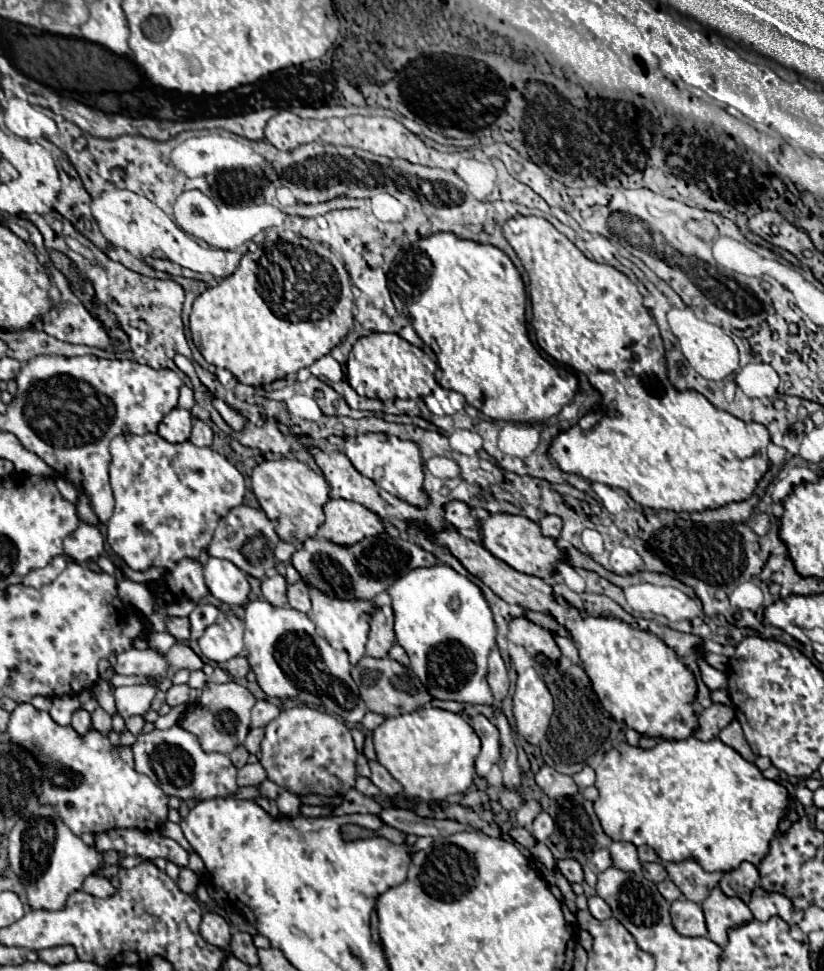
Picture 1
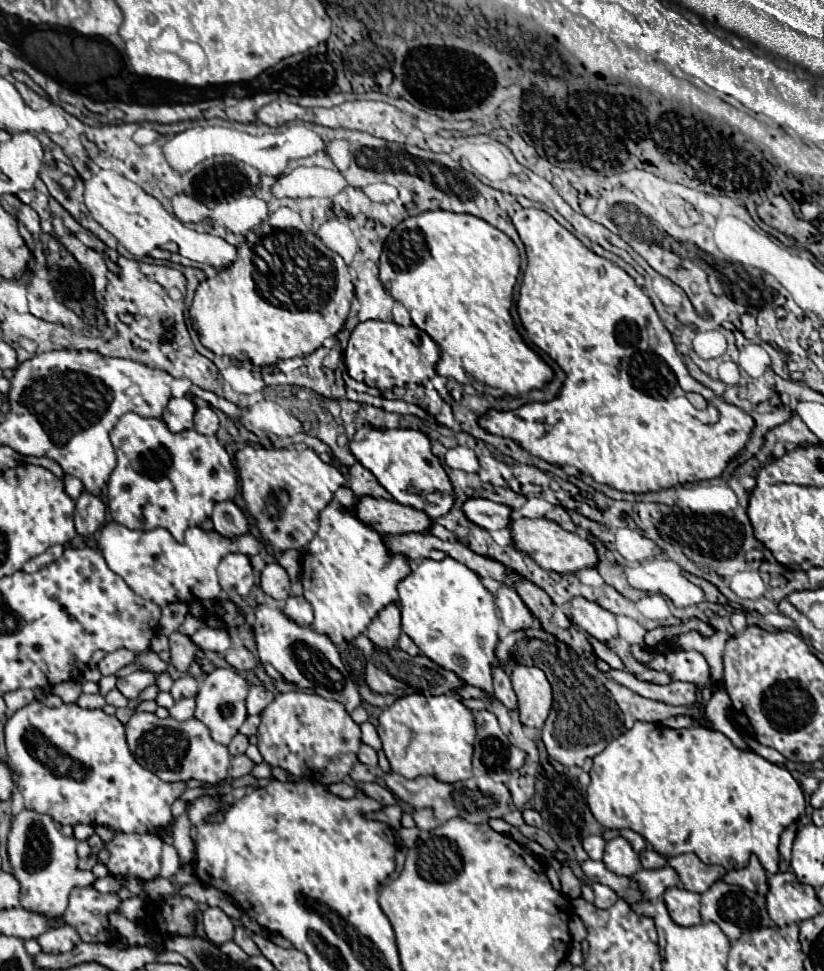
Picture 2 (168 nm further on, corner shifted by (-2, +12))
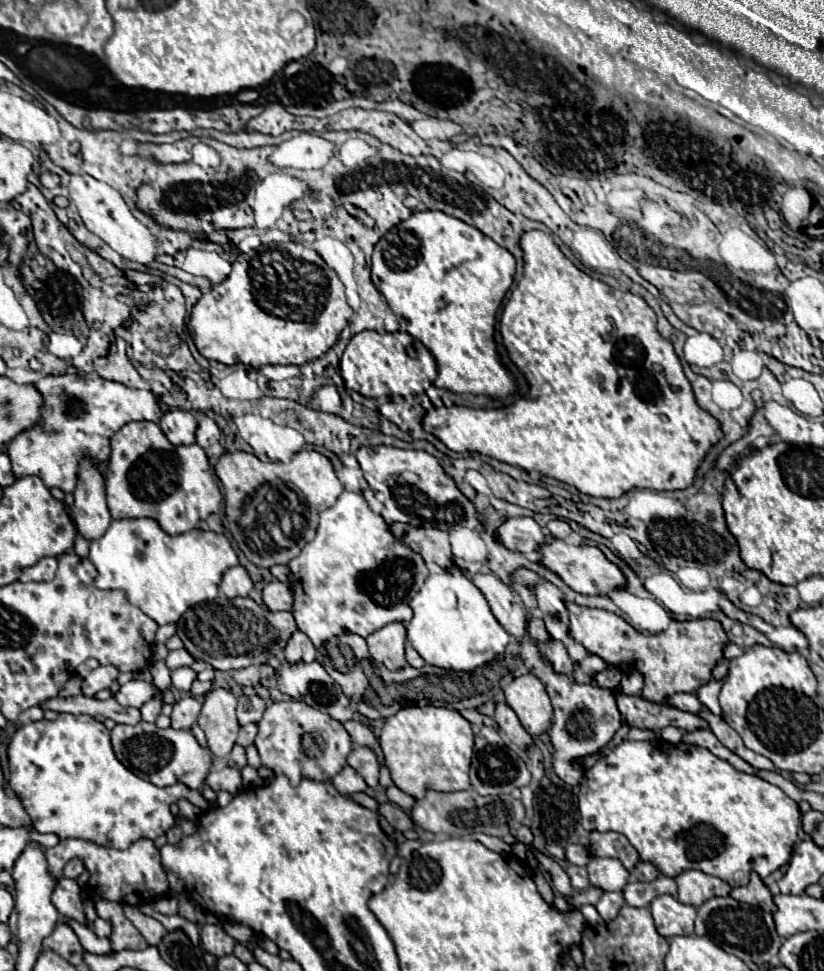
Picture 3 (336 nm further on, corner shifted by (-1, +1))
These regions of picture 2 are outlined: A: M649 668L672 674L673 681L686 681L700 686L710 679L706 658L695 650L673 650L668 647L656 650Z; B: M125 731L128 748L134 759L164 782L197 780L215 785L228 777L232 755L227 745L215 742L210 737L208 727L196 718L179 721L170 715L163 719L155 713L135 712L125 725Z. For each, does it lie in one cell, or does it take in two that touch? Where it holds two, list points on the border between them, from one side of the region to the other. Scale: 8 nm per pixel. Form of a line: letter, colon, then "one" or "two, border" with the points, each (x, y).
A: one
B: one

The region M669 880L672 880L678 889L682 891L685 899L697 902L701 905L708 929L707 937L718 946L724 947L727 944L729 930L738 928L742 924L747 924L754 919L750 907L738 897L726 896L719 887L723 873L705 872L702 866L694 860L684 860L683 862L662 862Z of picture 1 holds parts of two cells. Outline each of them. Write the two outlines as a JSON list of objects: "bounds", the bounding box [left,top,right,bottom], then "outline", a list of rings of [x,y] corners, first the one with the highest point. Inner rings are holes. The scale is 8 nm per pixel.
[{"bounds":[662,860,723,902],"outline":[[[684,860],[683,862],[662,862],[669,880],[672,880],[678,889],[682,891],[685,899],[692,902],[706,900],[713,888],[719,887],[723,873],[705,872],[702,866],[694,860]]]},{"bounds":[701,887,754,946],"outline":[[[720,887],[713,888],[713,892],[701,902],[707,937],[718,946],[727,944],[729,930],[738,928],[754,919],[750,907],[738,897],[726,896]]]}]

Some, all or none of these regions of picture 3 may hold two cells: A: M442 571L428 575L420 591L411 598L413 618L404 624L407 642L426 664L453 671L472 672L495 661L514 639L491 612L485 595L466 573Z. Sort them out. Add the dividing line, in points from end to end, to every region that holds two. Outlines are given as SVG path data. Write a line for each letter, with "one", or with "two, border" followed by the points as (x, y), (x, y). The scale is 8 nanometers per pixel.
A: one

